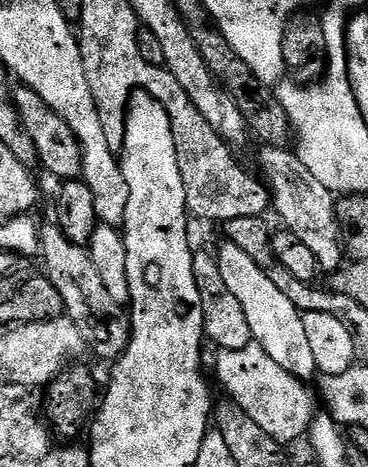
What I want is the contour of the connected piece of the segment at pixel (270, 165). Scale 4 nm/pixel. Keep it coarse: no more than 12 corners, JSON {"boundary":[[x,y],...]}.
{"boundary":[[260,148],[273,213],[317,255],[344,264],[336,194],[290,148]]}

